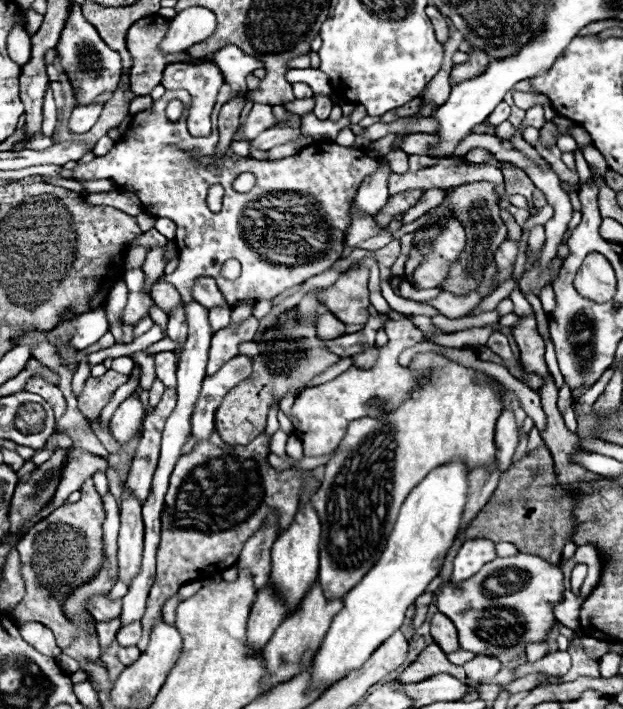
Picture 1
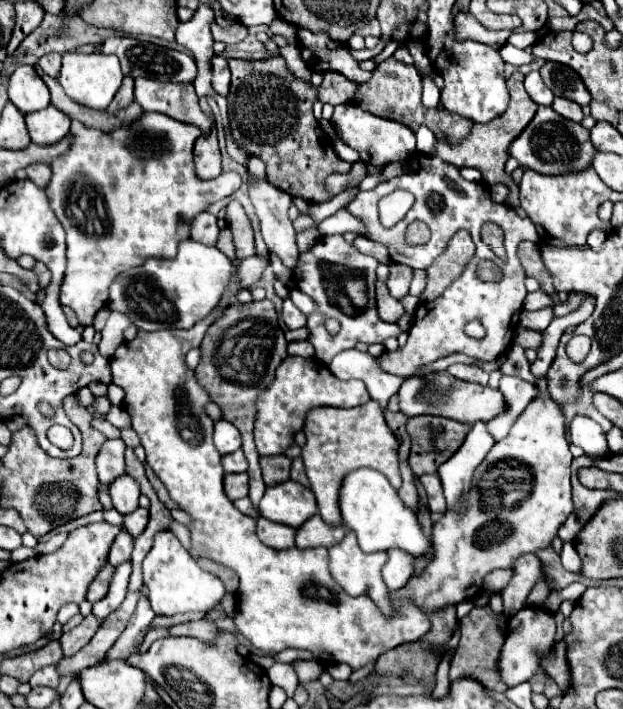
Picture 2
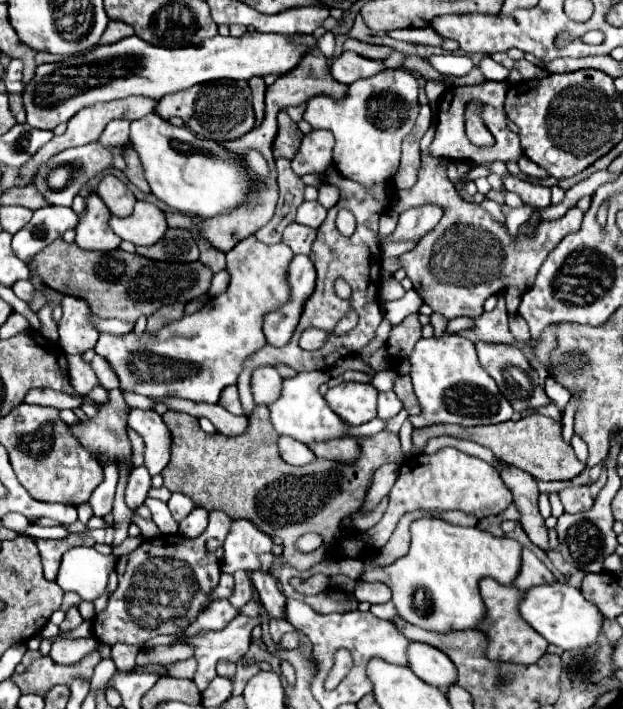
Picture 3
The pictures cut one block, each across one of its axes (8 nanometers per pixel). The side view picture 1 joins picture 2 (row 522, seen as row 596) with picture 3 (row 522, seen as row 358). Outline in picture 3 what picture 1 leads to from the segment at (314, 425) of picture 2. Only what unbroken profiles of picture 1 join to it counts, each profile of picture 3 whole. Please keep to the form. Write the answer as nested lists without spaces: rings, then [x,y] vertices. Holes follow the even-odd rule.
[[[420,518],[414,520],[410,526],[410,552],[396,560],[394,564],[386,566],[386,568],[374,568],[370,560],[366,560],[366,570],[362,574],[360,580],[366,582],[382,582],[392,590],[392,602],[398,610],[398,614],[424,628],[430,632],[452,632],[452,630],[468,630],[468,628],[476,628],[476,624],[484,618],[486,608],[484,602],[480,600],[480,592],[478,592],[478,582],[484,576],[494,578],[500,584],[512,584],[512,580],[516,578],[518,570],[520,570],[520,550],[522,546],[512,540],[512,538],[496,538],[486,530],[480,528],[462,528],[456,524],[448,524],[446,520],[440,518]]]

